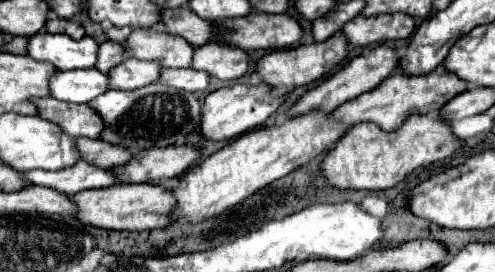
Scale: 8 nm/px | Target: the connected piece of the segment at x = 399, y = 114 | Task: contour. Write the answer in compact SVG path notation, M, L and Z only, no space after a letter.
M438 65L434 71L424 73L424 75L408 75L402 69L394 71L388 79L384 79L374 91L364 93L362 97L356 97L352 101L346 101L344 105L340 105L334 115L336 119L344 121L346 125L356 125L362 121L372 121L376 125L380 125L380 129L396 129L402 125L402 121L410 115L410 113L438 113L440 105L444 105L444 101L450 101L452 97L456 97L456 93L464 93L464 89L468 89L470 85L466 81L460 81L454 73L450 73L444 65Z

